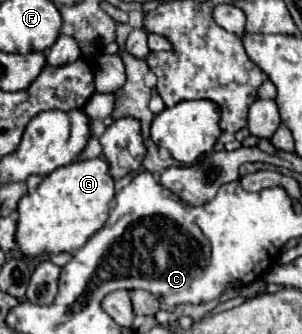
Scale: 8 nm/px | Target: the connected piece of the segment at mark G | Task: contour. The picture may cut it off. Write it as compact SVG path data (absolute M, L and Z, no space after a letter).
M104 157L78 159L70 165L54 169L38 185L34 193L28 193L18 203L18 233L16 241L26 257L38 257L40 253L62 253L80 249L88 237L104 227L110 203L114 199L114 179L108 173L108 161Z

